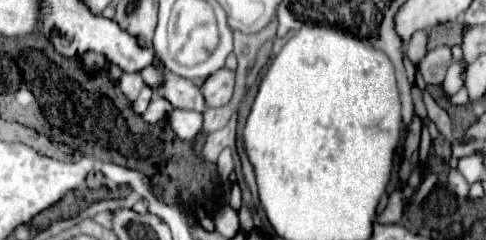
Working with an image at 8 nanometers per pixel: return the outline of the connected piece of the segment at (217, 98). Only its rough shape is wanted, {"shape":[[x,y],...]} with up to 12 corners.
{"shape":[[228,68],[202,84],[210,108],[228,104],[236,74]]}

